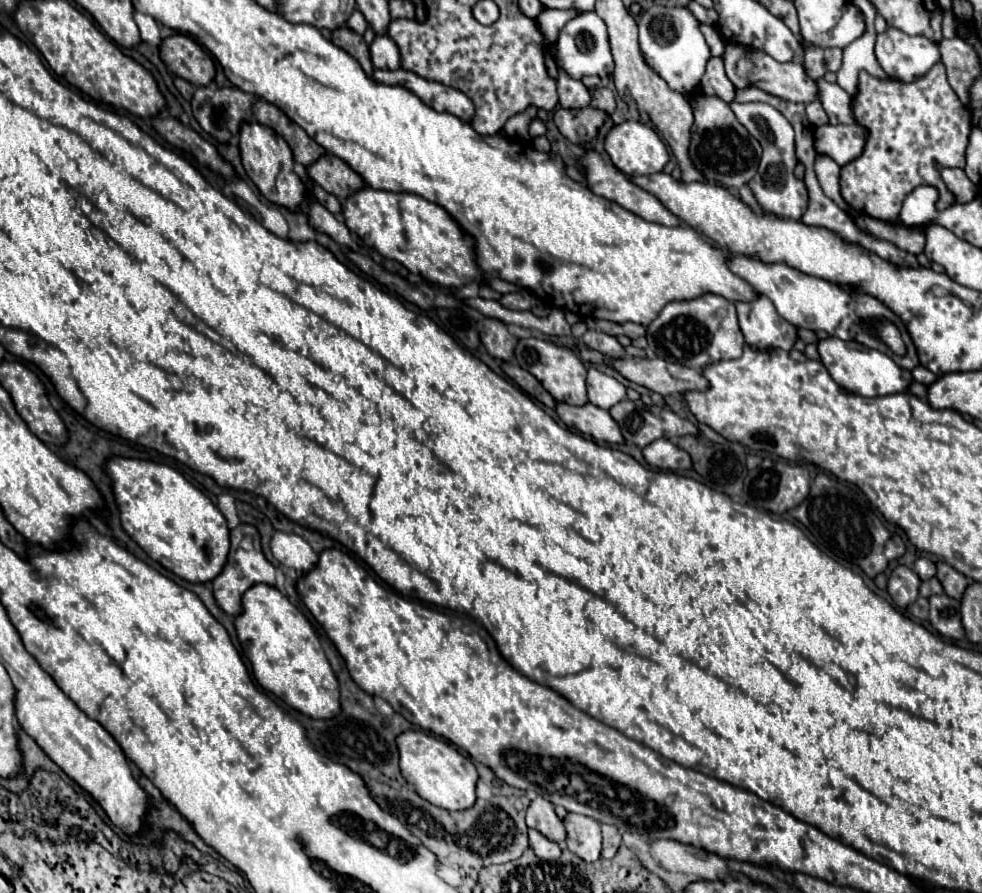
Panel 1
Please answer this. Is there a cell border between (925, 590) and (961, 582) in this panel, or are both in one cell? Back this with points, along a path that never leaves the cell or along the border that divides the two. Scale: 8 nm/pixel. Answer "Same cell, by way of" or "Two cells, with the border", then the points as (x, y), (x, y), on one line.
Two cells, with the border (936, 577), (939, 579), (939, 582), (941, 582), (941, 584), (943, 585), (944, 593)

